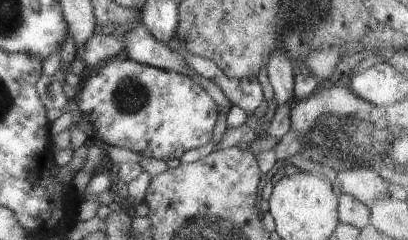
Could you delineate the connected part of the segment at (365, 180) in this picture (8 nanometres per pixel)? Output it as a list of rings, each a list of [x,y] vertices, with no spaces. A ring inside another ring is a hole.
[[[360,167],[357,172],[346,170],[336,176],[342,186],[342,193],[352,195],[356,200],[371,208],[373,203],[382,196],[390,196],[389,183],[380,175],[376,175],[374,169]]]

